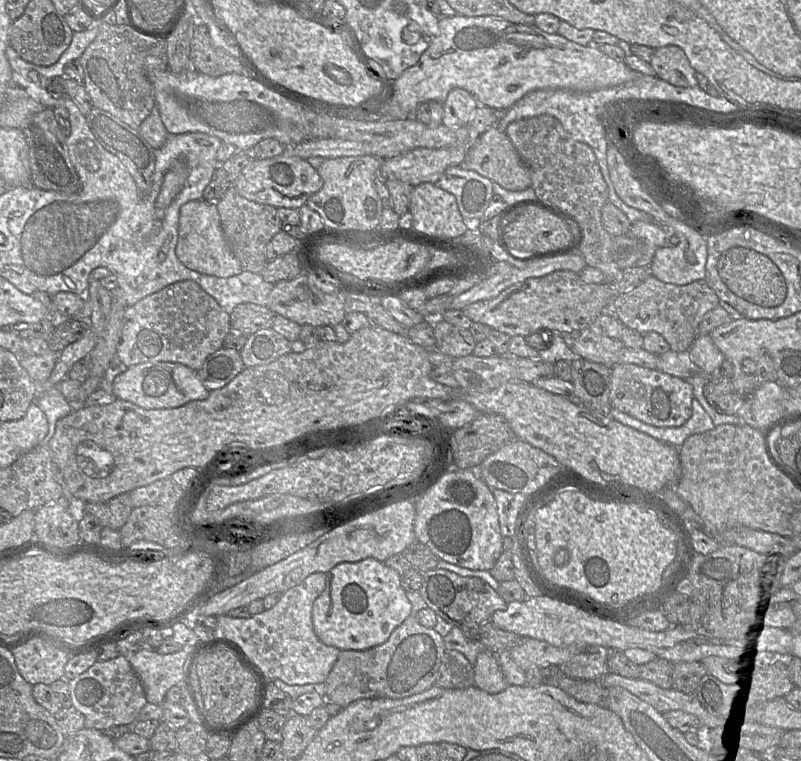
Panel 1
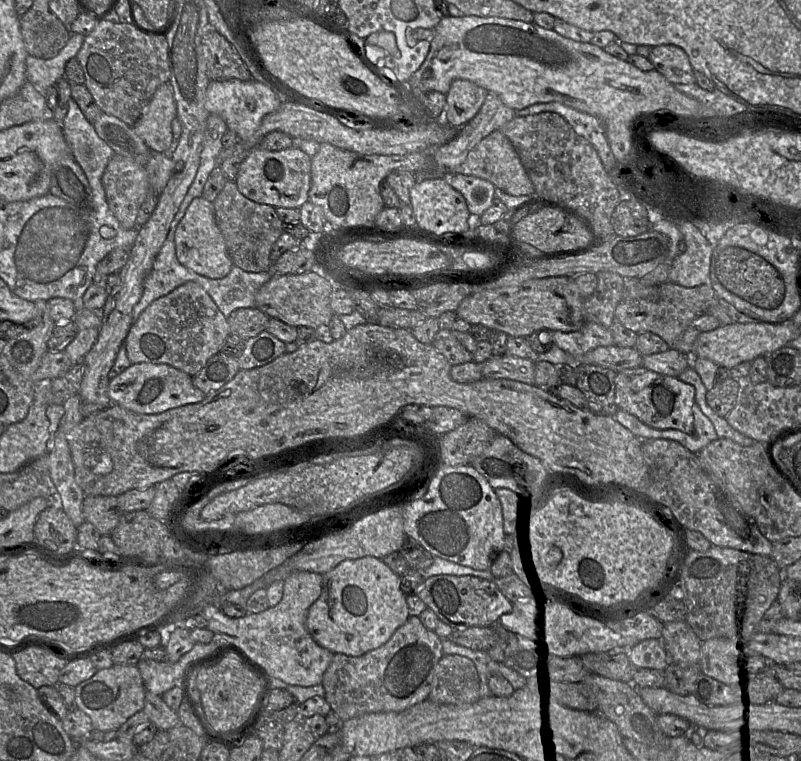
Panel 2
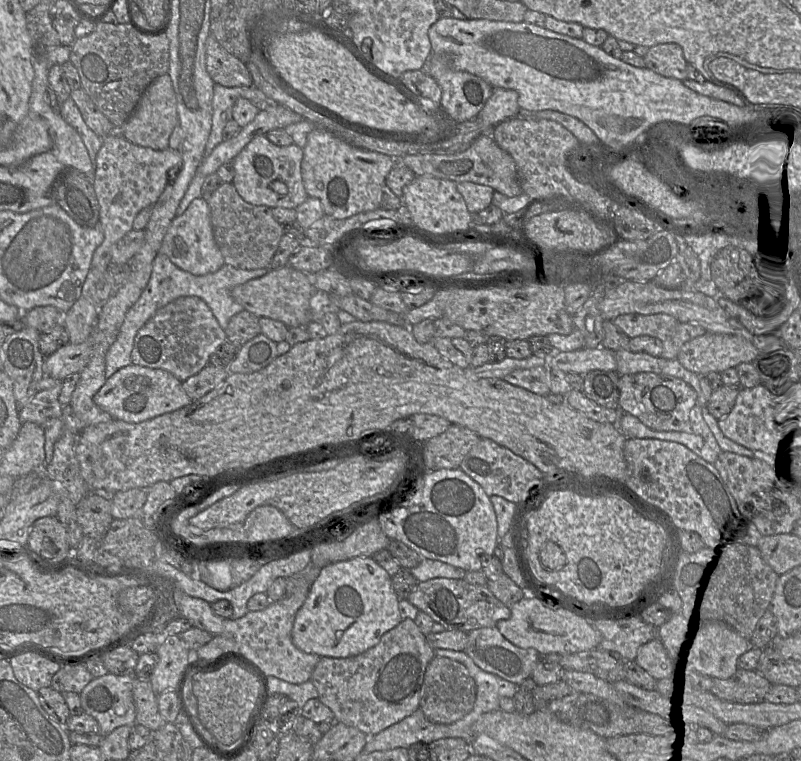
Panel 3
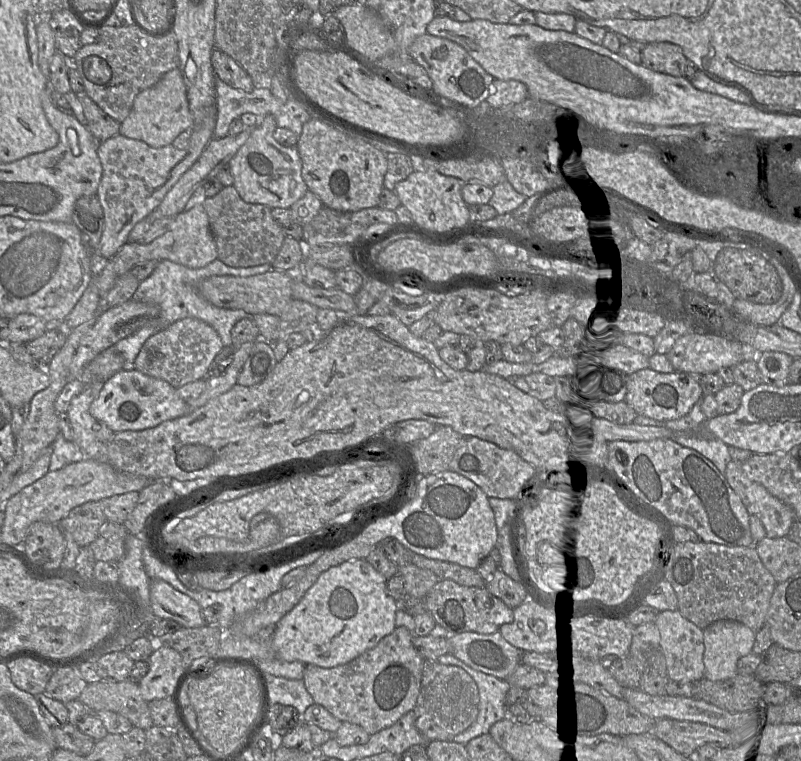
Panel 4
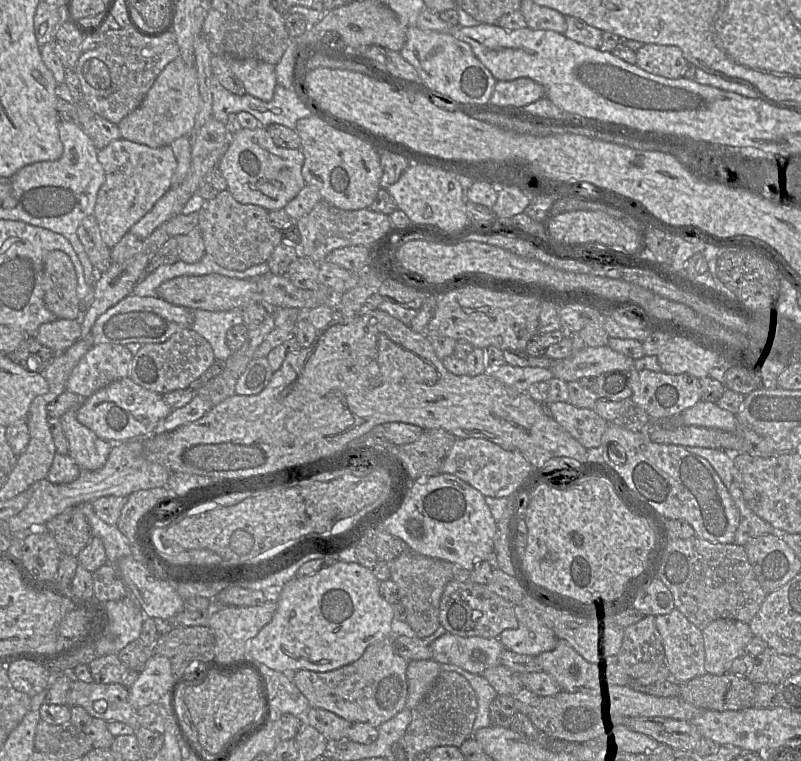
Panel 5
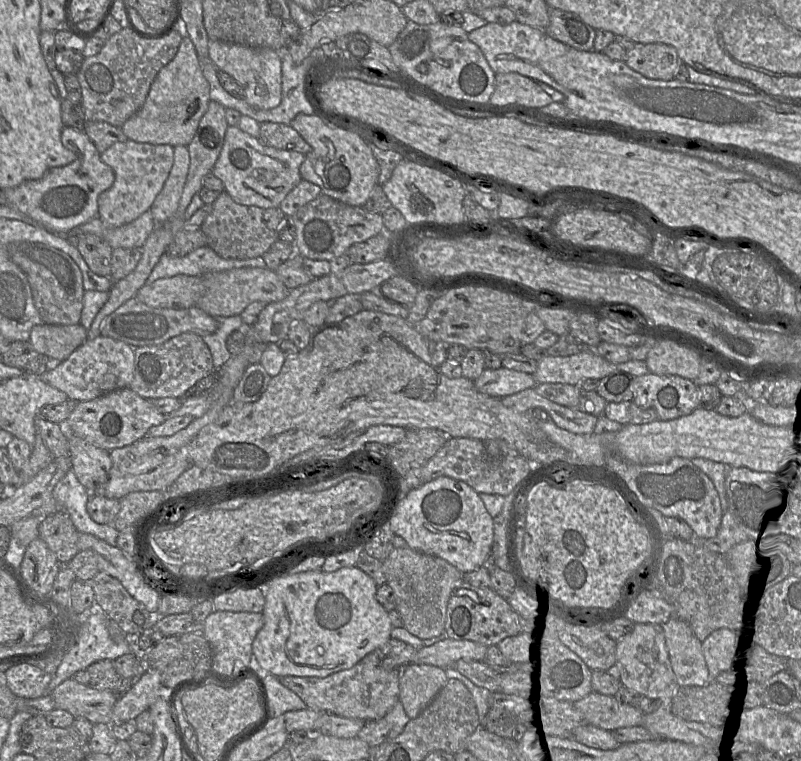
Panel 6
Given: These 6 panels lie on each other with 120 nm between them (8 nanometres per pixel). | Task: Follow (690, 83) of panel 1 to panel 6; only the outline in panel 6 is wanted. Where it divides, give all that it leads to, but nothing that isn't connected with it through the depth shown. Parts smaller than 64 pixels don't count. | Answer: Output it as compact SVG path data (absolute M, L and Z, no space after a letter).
M636 43L633 49L627 51L626 64L649 79L673 80L681 63L683 62L679 58L677 50L664 43Z

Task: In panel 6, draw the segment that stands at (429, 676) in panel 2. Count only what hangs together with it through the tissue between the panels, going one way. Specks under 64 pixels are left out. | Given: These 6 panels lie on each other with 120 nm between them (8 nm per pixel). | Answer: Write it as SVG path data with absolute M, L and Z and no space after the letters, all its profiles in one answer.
M375 652L367 654L348 670L327 677L283 676L280 683L297 694L308 708L344 718L364 721L379 720L399 701L401 669L385 669L380 666Z

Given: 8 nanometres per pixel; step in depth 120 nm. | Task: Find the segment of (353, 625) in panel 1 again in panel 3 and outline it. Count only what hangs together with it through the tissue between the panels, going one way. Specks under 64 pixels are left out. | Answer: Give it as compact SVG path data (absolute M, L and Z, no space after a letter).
M355 557L350 560L329 564L321 568L310 586L304 604L297 611L292 642L300 650L320 657L349 658L360 655L376 646L382 636L401 623L397 594L392 587L392 576L372 557Z

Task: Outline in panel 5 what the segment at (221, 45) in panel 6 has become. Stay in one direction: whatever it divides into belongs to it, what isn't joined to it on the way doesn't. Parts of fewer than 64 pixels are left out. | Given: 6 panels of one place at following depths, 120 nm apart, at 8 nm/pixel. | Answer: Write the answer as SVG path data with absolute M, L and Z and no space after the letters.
M226 59L233 74L243 84L246 94L265 102L273 98L277 86L276 65L257 60Z

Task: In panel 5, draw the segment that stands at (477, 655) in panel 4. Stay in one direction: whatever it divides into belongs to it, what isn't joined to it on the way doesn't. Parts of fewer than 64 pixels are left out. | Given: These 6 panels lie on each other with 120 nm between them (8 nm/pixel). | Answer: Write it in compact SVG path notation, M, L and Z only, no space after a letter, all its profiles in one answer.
M446 633L430 645L432 659L439 664L456 665L472 674L482 675L482 673L497 665L501 665L501 655L505 650L499 638L486 639L482 637L460 637Z

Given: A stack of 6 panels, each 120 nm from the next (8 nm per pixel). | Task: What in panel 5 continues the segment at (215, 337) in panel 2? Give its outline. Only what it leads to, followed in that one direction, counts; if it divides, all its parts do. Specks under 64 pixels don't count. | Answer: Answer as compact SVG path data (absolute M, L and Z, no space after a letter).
M185 329L165 342L142 345L133 357L129 377L138 385L164 395L176 389L189 388L214 362L210 344L193 330Z

